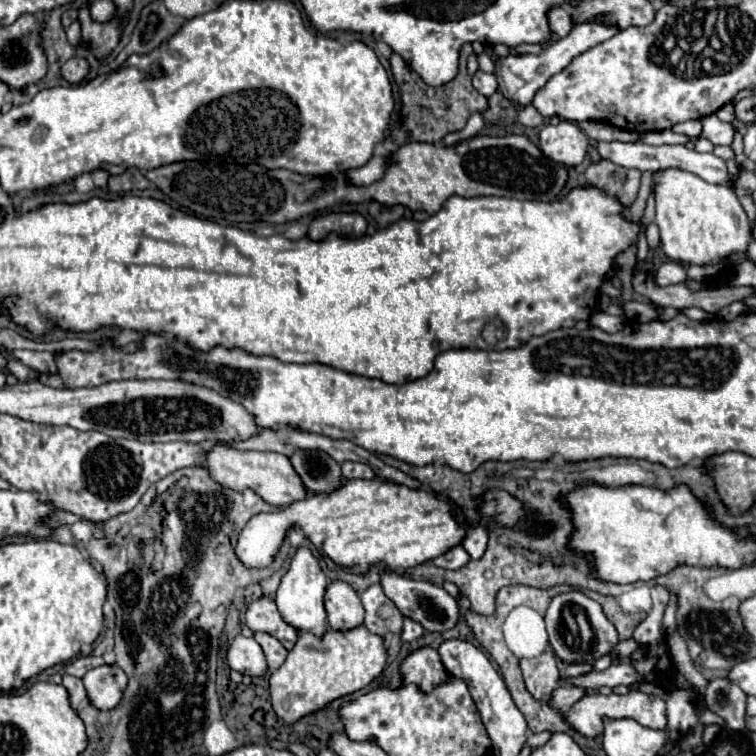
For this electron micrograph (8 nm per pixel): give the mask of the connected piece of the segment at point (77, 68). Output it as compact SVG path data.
M79 56L67 60L61 66L61 76L71 84L79 84L87 76L87 72L89 72L89 64L85 58L79 58Z

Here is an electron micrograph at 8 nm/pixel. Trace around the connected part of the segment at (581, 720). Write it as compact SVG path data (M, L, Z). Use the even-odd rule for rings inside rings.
M627 692L625 696L617 696L617 694L585 694L581 700L577 700L571 708L567 708L565 712L561 712L563 720L579 734L583 734L585 738L597 738L599 734L603 734L603 724L605 718L611 720L623 720L623 718L631 718L637 720L641 726L645 728L653 728L653 730L667 730L667 708L665 708L665 700L657 694L643 694L643 692Z

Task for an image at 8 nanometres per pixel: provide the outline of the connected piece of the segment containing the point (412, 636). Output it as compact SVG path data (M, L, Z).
M405 618L405 626L403 626L403 634L401 634L401 638L405 640L405 642L413 642L413 640L417 640L417 638L421 638L423 636L423 626L419 626L419 622L415 622L415 620L411 620L411 618Z

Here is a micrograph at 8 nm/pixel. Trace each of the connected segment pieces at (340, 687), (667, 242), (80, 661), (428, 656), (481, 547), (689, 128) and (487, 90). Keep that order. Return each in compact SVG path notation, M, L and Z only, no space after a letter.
M357 626L343 632L327 628L323 638L315 636L313 632L301 632L287 660L269 678L273 710L285 722L293 724L305 714L317 712L327 702L365 688L373 678L383 672L385 664L385 640L377 634L371 634L365 626Z
M679 168L655 172L655 180L657 180L655 222L661 232L661 248L671 260L681 264L711 266L721 264L731 254L747 256L751 224L731 188L703 182L699 176L687 174Z
M79 656L75 660L71 660L67 666L65 666L65 674L71 674L71 676L77 676L81 678L87 670L91 668L97 668L103 664L103 658L95 658L95 656Z
M421 648L409 654L401 664L401 672L405 678L403 684L415 682L423 690L431 690L433 686L445 682L445 674L447 674L437 650L433 648Z
M471 526L471 530L467 532L467 538L463 540L463 548L471 554L473 560L479 560L487 550L487 540L489 540L489 534L483 526Z
M689 120L689 122L679 122L671 128L673 132L681 132L681 134L687 134L687 136L695 136L699 134L701 130L701 122L699 120Z
M477 70L473 74L473 86L483 94L483 96L491 96L497 90L497 80L493 74L487 74L483 70Z

